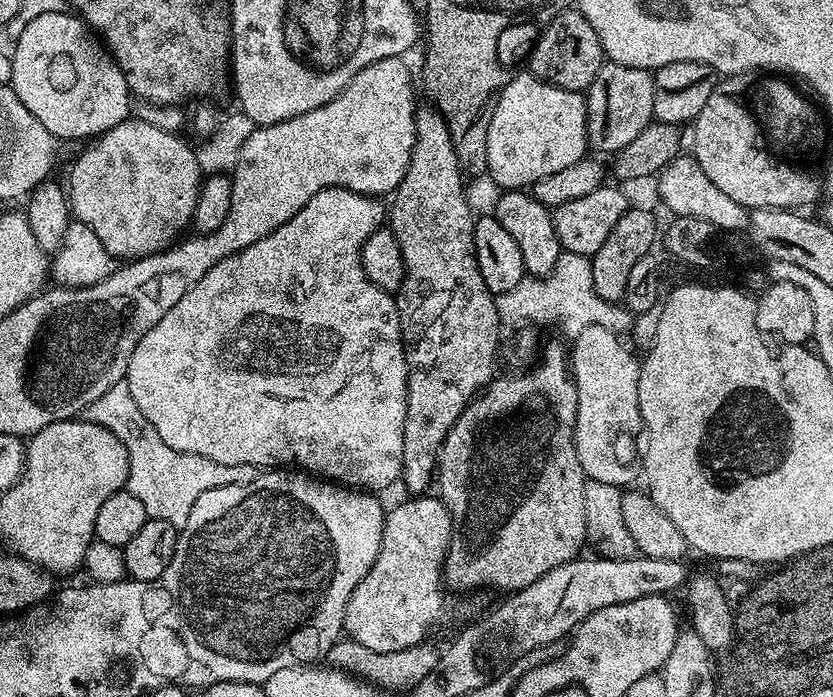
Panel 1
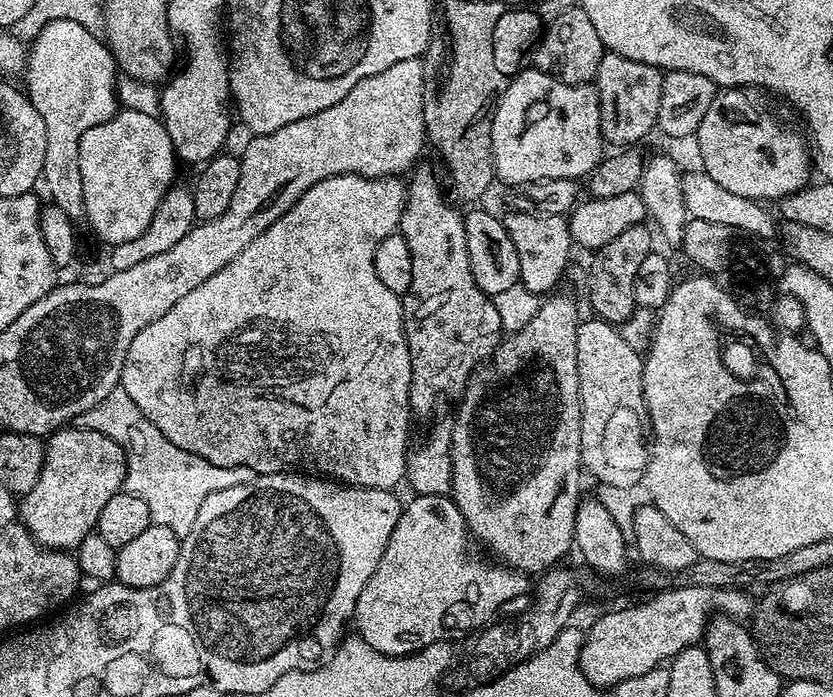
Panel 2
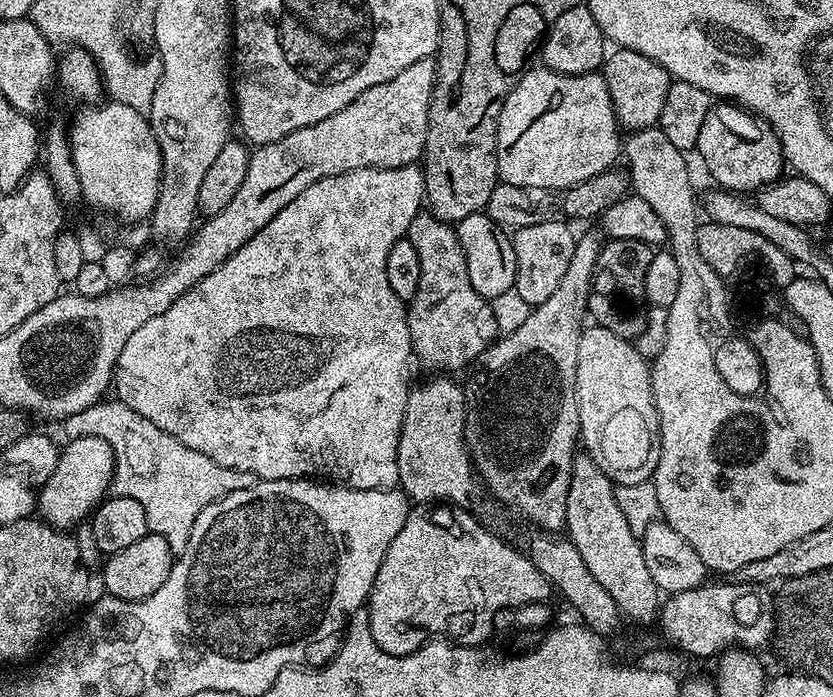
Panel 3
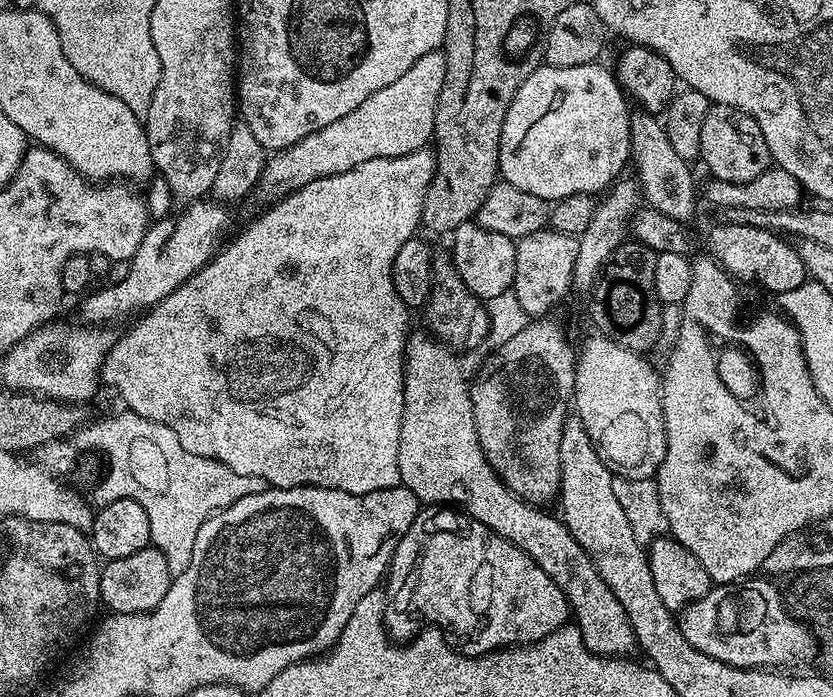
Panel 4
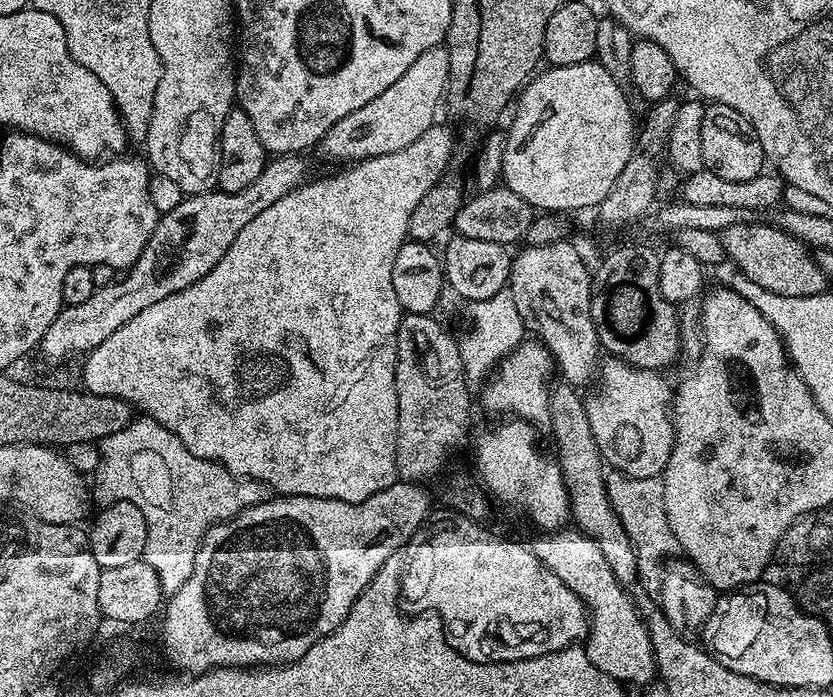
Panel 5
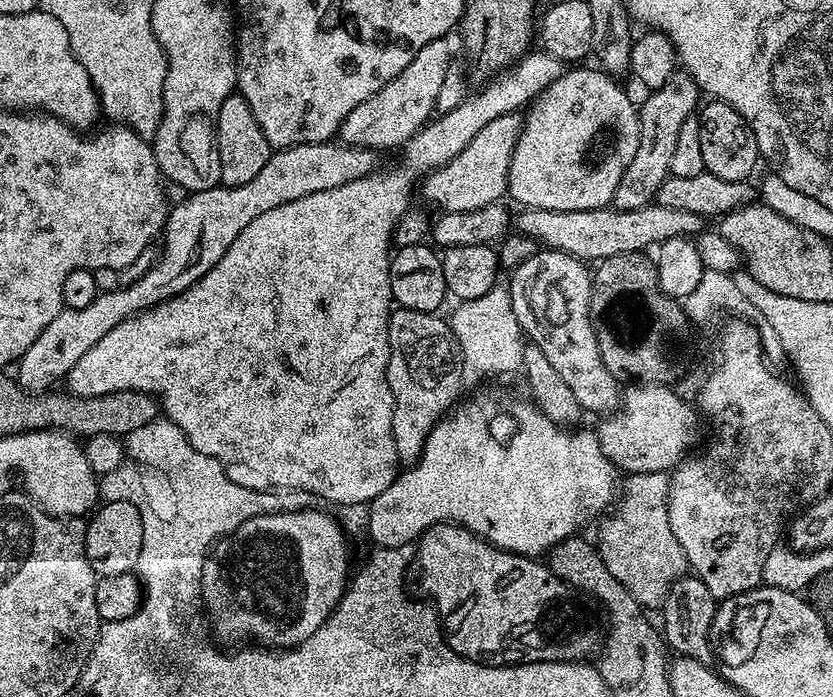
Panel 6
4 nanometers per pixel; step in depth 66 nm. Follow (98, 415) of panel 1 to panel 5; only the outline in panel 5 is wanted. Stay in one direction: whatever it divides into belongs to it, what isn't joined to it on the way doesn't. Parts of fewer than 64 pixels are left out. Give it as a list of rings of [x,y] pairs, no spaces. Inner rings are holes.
[[[147,418],[133,419],[131,424],[127,424],[125,428],[118,430],[118,434],[110,434],[106,439],[99,441],[98,447],[100,449],[100,465],[98,465],[90,480],[91,499],[100,506],[113,504],[119,500],[129,500],[130,502],[134,502],[134,506],[138,506],[138,510],[142,510],[142,518],[146,518],[146,546],[144,547],[143,559],[147,560],[149,566],[158,574],[160,590],[164,594],[177,592],[182,586],[182,582],[186,582],[186,578],[190,578],[192,564],[196,561],[198,546],[202,542],[202,538],[215,524],[220,524],[223,520],[234,518],[242,510],[246,510],[255,504],[260,504],[264,500],[269,499],[270,496],[270,489],[267,484],[261,484],[247,478],[237,478],[231,472],[227,472],[217,461],[203,460],[194,454],[190,454],[190,450],[186,450],[186,446],[182,446],[180,439],[170,430],[166,430],[166,426],[162,426],[156,420]]]

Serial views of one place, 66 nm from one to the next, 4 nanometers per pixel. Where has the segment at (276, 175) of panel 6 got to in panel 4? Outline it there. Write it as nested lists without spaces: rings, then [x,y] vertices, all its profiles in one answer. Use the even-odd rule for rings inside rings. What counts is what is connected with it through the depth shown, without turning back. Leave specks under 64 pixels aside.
[[[211,199],[193,200],[183,205],[177,216],[168,216],[165,220],[149,223],[146,234],[142,238],[142,246],[138,246],[131,260],[127,261],[128,273],[122,282],[105,283],[105,288],[89,291],[80,304],[81,321],[92,326],[108,326],[119,316],[132,312],[135,308],[147,310],[159,300],[165,300],[178,286],[182,286],[198,270],[202,270],[218,251],[216,239],[220,231],[228,224],[229,209],[225,205]]]

